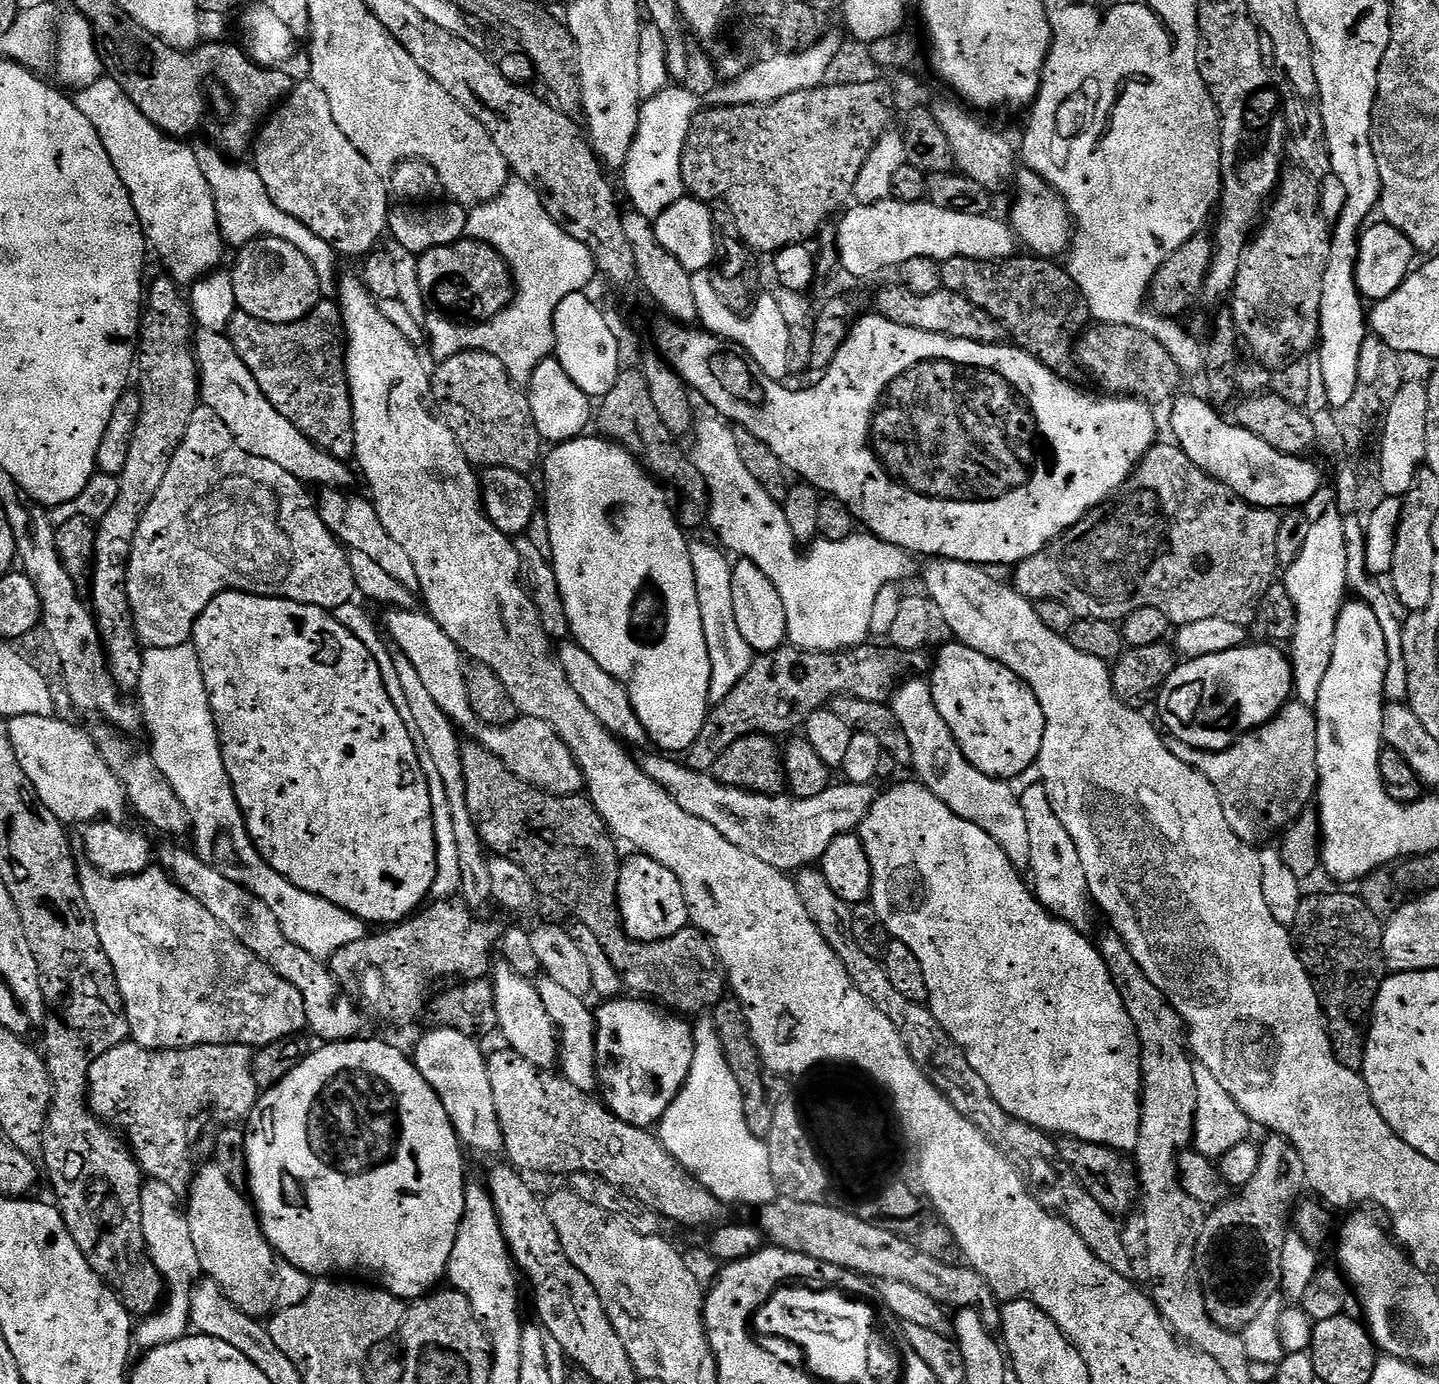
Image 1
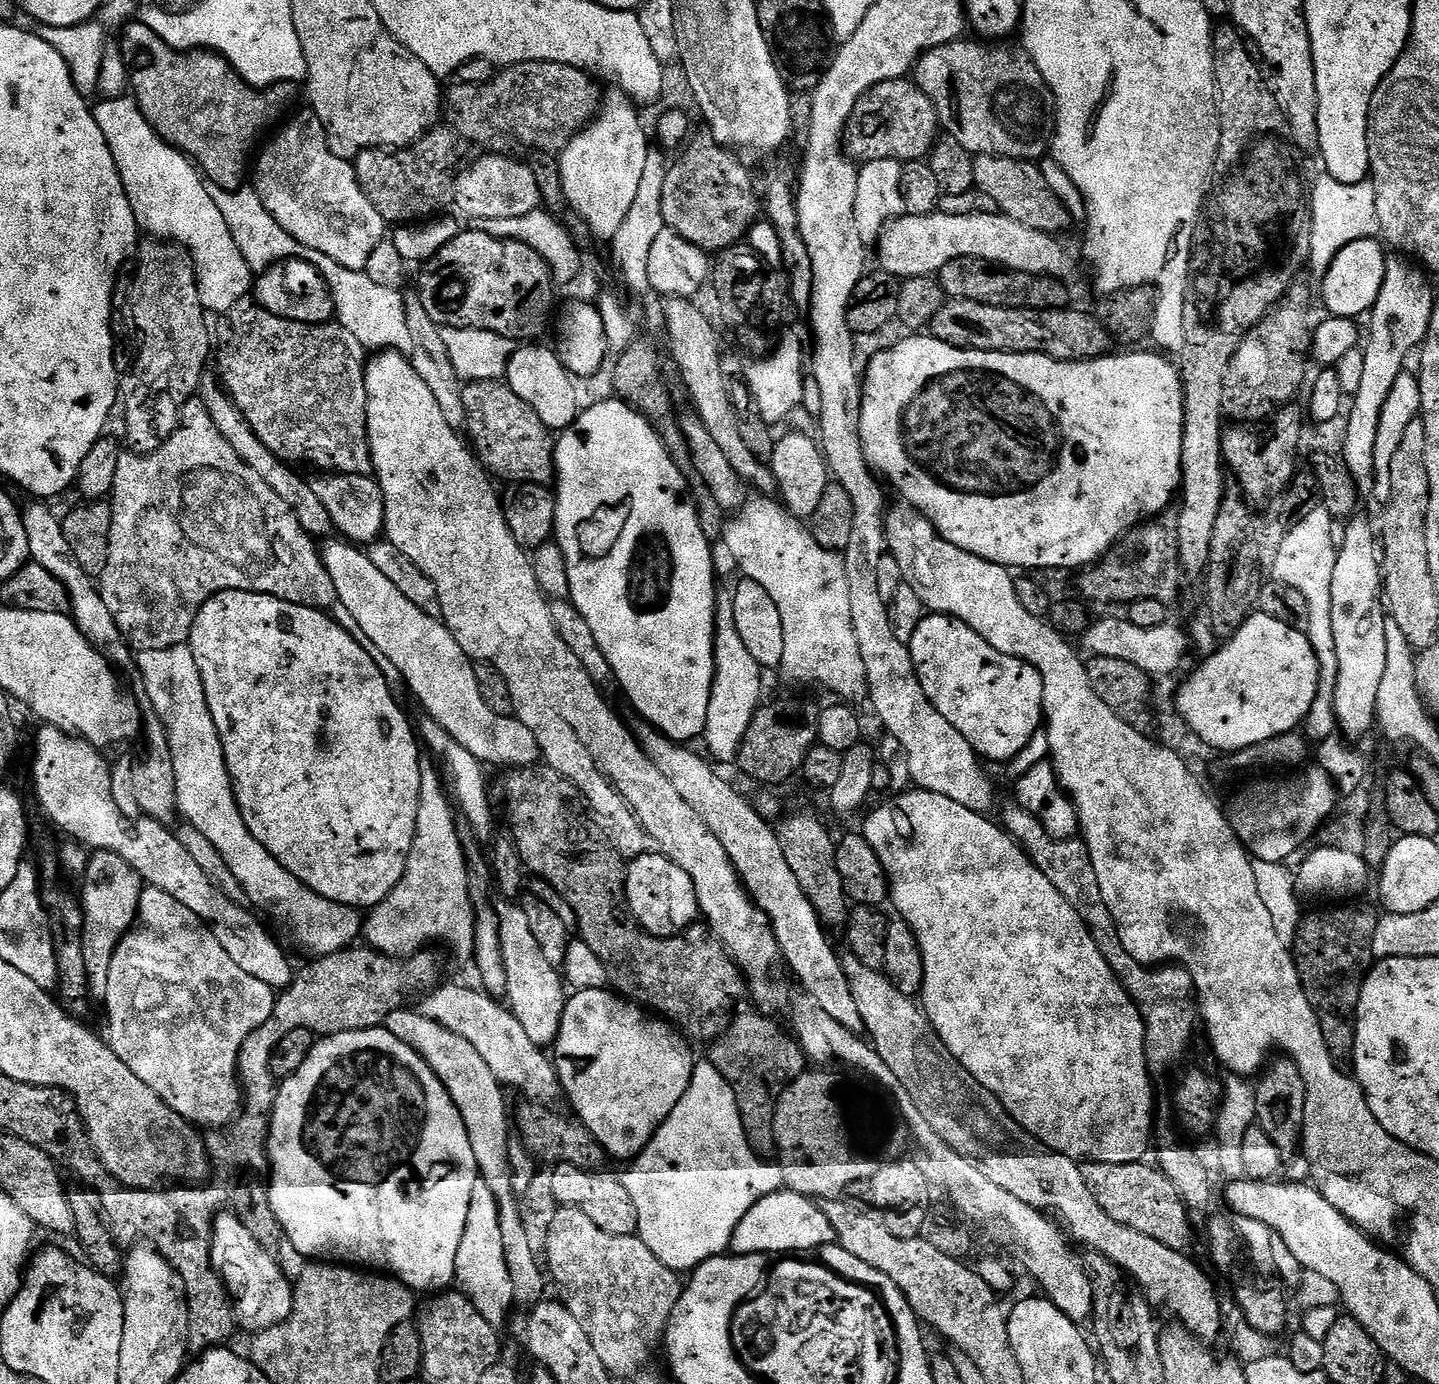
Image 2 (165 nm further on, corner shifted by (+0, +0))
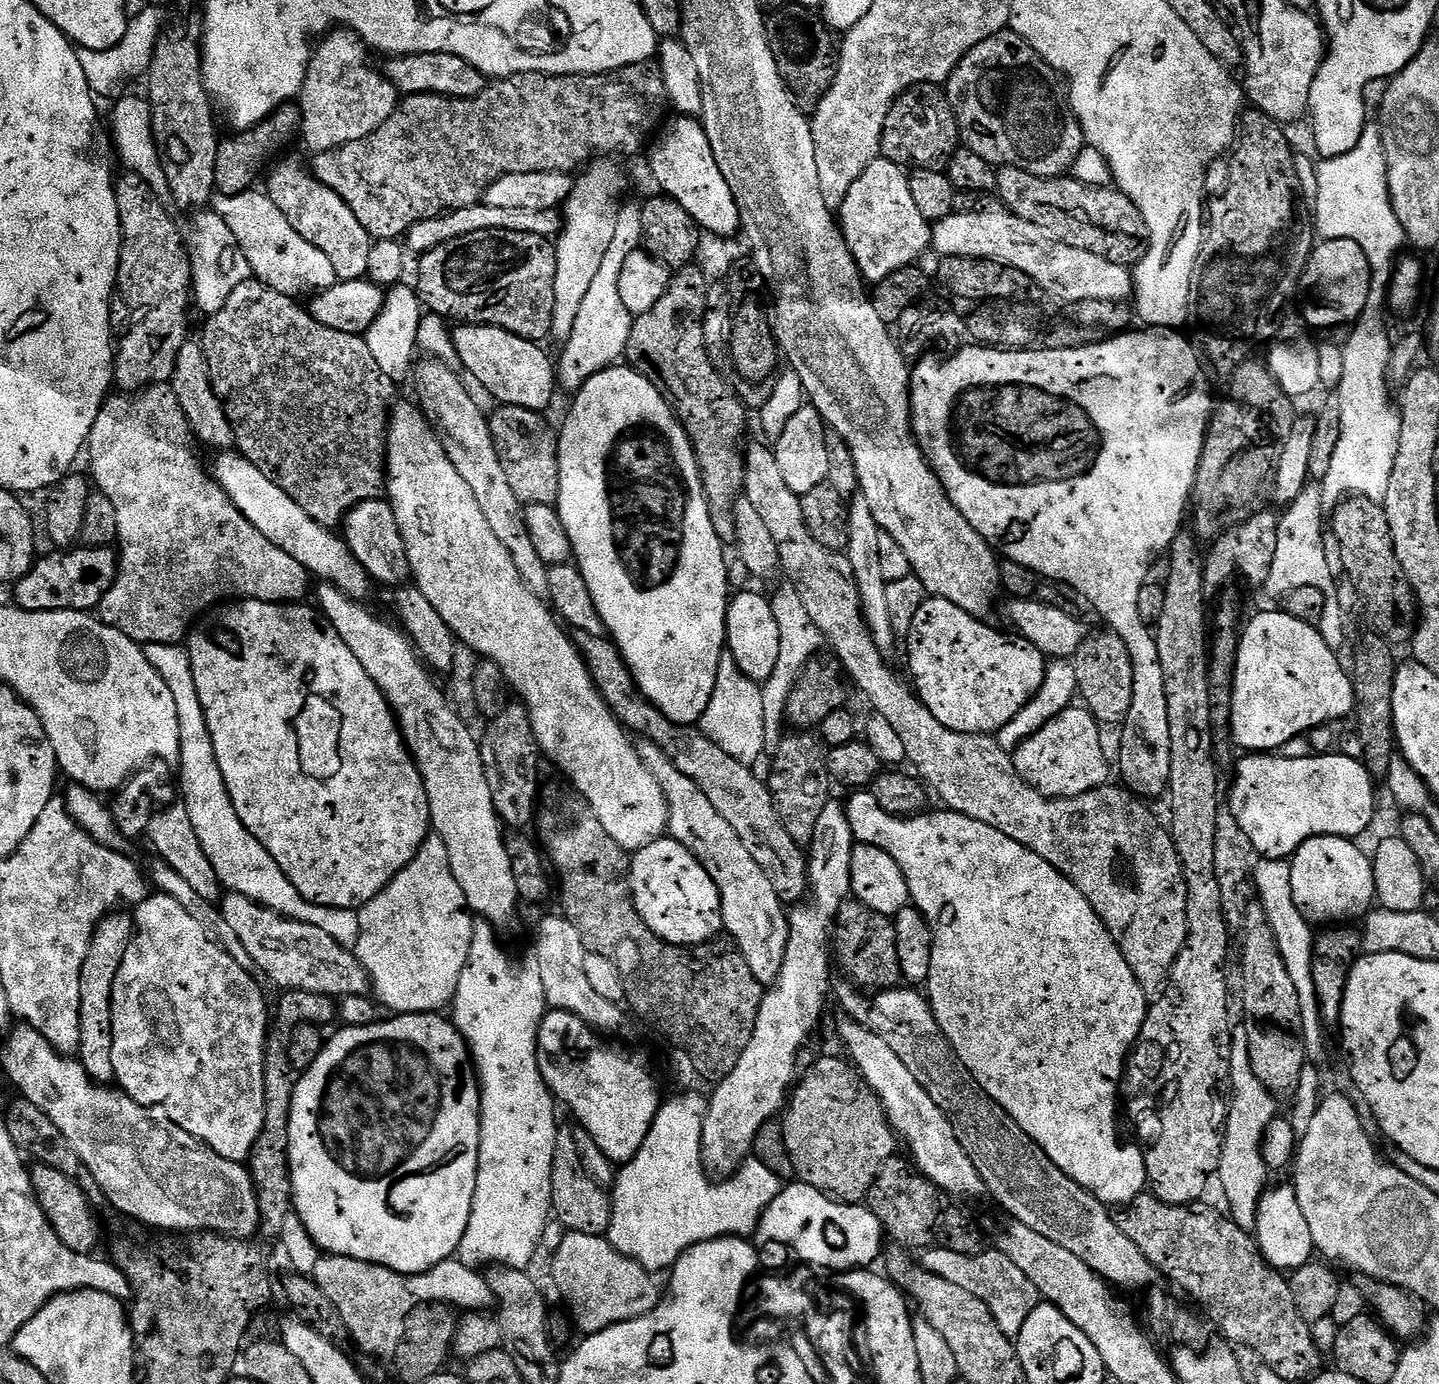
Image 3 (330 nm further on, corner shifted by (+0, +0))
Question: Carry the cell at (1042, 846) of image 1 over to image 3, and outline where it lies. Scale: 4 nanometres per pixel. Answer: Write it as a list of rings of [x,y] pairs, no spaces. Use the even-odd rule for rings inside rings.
[[[1073,706],[1062,710],[1038,734],[1026,738],[1011,753],[1016,772],[1034,790],[1052,799],[1070,798],[1086,794],[1109,783],[1108,756],[1100,745],[1101,725],[1084,706]],[[1080,707],[1080,708],[1079,708]]]

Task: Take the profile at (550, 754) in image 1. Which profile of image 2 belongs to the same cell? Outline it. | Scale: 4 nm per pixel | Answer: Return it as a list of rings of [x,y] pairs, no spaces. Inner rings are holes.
[[[340,538],[329,539],[325,544],[328,545],[323,545],[322,548],[324,565],[330,574],[330,582],[334,582],[337,600],[342,601],[351,614],[354,614],[354,619],[361,628],[361,637],[401,671],[407,691],[412,691],[417,702],[428,711],[425,712],[427,719],[438,722],[438,726],[442,726],[442,730],[446,730],[446,734],[450,734],[450,738],[454,738],[458,746],[466,746],[466,750],[470,750],[470,754],[474,754],[474,758],[478,758],[485,766],[509,764],[507,767],[512,770],[533,767],[541,759],[540,747],[534,734],[530,734],[528,727],[516,719],[515,715],[499,716],[494,714],[494,710],[490,710],[490,706],[486,706],[486,701],[482,699],[482,690],[478,690],[476,664],[471,656],[464,653],[462,646],[458,646],[454,634],[450,634],[443,619],[418,610],[418,606],[414,606],[414,602],[410,602],[410,598],[406,598],[406,594],[402,594],[402,590],[398,590],[398,586],[394,586],[390,578],[385,578],[374,567],[367,551]]]

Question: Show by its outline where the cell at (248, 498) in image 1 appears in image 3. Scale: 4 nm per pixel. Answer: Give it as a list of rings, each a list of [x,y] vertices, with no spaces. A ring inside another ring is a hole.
[[[167,383],[153,384],[137,393],[134,398],[128,394],[109,395],[103,406],[98,410],[98,418],[94,418],[94,426],[88,435],[86,445],[86,460],[92,467],[90,480],[93,485],[110,502],[114,502],[114,510],[118,514],[118,567],[116,569],[116,581],[114,586],[102,598],[98,609],[99,619],[105,624],[119,630],[122,634],[135,640],[137,644],[180,644],[187,637],[190,629],[197,623],[198,618],[203,617],[213,606],[221,602],[236,602],[241,600],[261,600],[271,604],[295,604],[305,599],[304,595],[308,592],[308,580],[310,573],[303,568],[286,550],[278,550],[270,538],[258,534],[258,530],[245,516],[240,513],[230,502],[230,498],[221,490],[215,479],[200,465],[200,460],[196,457],[196,452],[192,449],[194,437],[192,428],[188,424],[186,414],[182,414],[182,406],[178,406],[178,398],[170,390]]]

